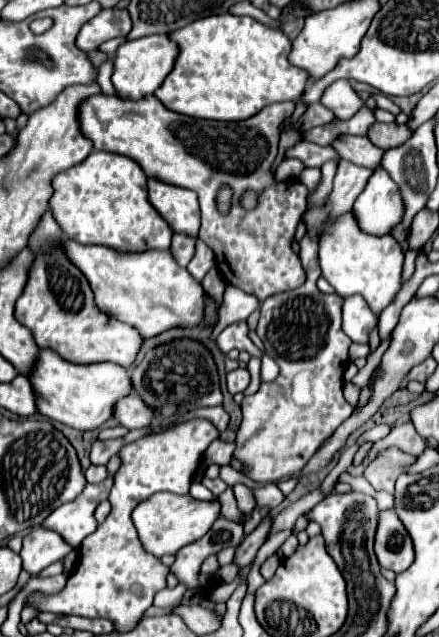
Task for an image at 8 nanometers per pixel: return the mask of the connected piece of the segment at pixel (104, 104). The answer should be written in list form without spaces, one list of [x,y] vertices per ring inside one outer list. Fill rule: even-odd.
[[[95,94],[93,98],[85,98],[85,102],[81,102],[79,126],[85,138],[93,142],[95,150],[115,152],[133,158],[149,178],[195,190],[201,204],[199,238],[215,252],[217,270],[223,274],[227,284],[233,284],[263,302],[271,294],[293,290],[305,282],[305,270],[301,266],[299,256],[291,250],[291,242],[301,214],[307,208],[307,188],[297,180],[275,182],[273,174],[269,172],[277,156],[279,124],[287,116],[291,116],[293,110],[295,102],[277,102],[273,106],[265,106],[261,114],[255,114],[245,122],[205,122],[201,118],[175,114],[173,110],[165,108],[155,96],[143,96],[141,100],[121,100],[117,96]],[[221,184],[229,184],[233,188],[233,208],[229,214],[219,214],[215,206],[215,194]],[[247,190],[259,196],[259,202],[253,210],[245,210],[241,206],[241,196]]]

